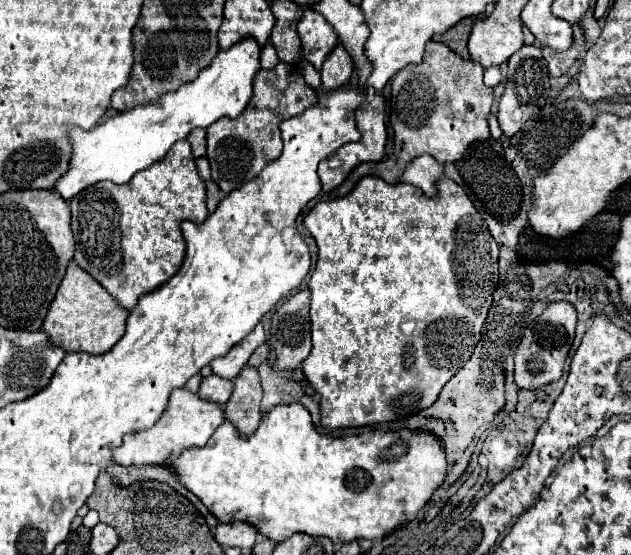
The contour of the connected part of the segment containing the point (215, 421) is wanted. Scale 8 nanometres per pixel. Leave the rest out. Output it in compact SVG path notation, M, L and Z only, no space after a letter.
M176 388L170 394L166 412L160 420L142 432L132 432L122 438L122 446L114 448L112 460L120 466L138 466L138 464L164 464L170 454L180 454L190 446L204 446L214 430L224 422L224 410L218 404L200 400L198 394L188 392L186 388Z

